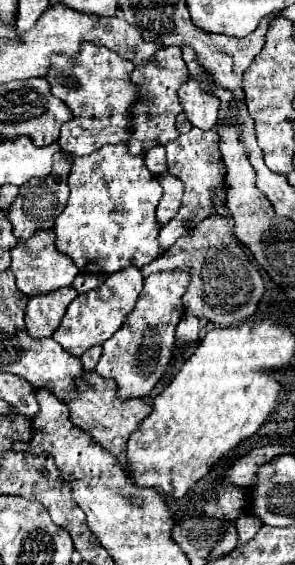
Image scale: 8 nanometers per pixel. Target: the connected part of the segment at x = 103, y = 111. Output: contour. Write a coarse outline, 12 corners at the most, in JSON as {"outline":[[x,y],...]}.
{"outline":[[88,42],[52,58],[52,94],[74,114],[58,144],[88,156],[132,138],[132,62]]}

